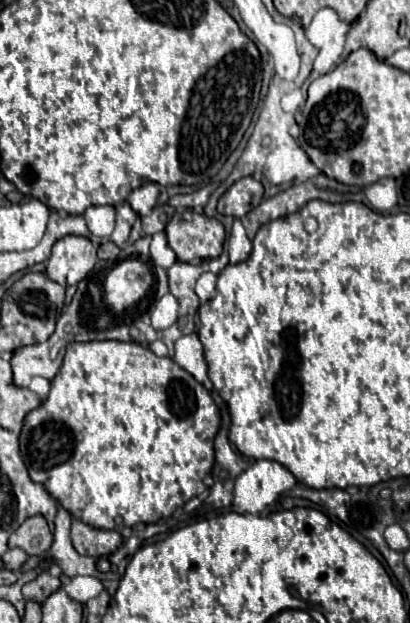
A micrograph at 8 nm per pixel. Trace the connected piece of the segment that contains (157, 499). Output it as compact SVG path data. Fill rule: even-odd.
M73 342L67 346L61 370L51 380L49 396L25 416L19 448L31 480L43 484L75 518L113 530L115 516L121 516L131 528L167 518L199 496L215 460L213 440L219 424L219 408L211 394L171 358L159 358L137 342Z

